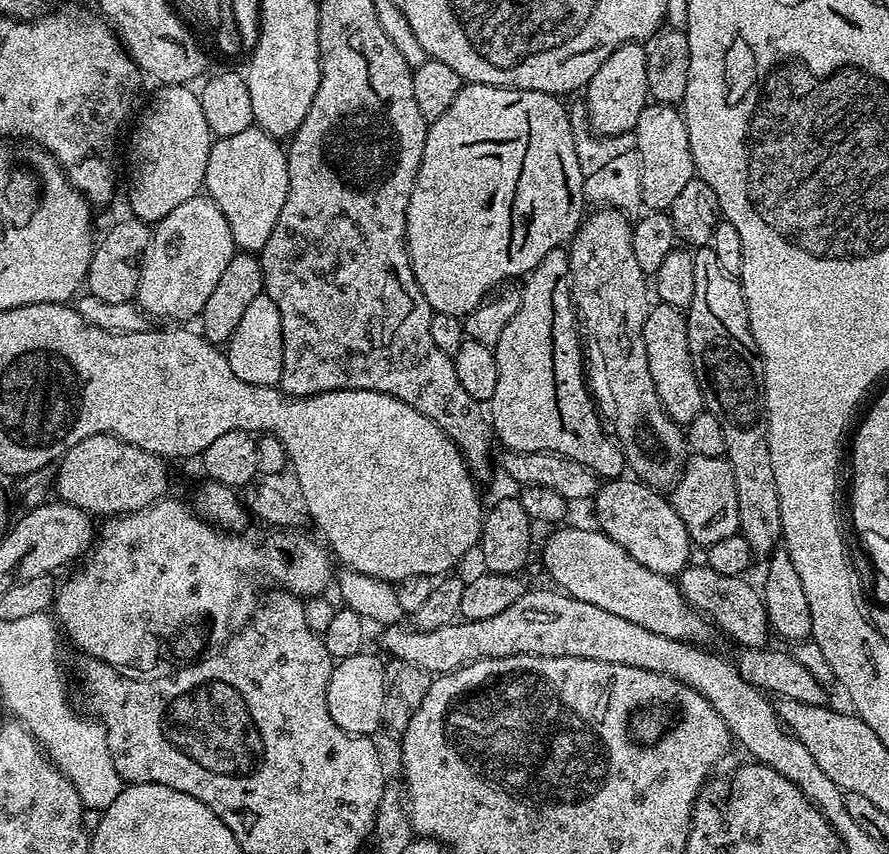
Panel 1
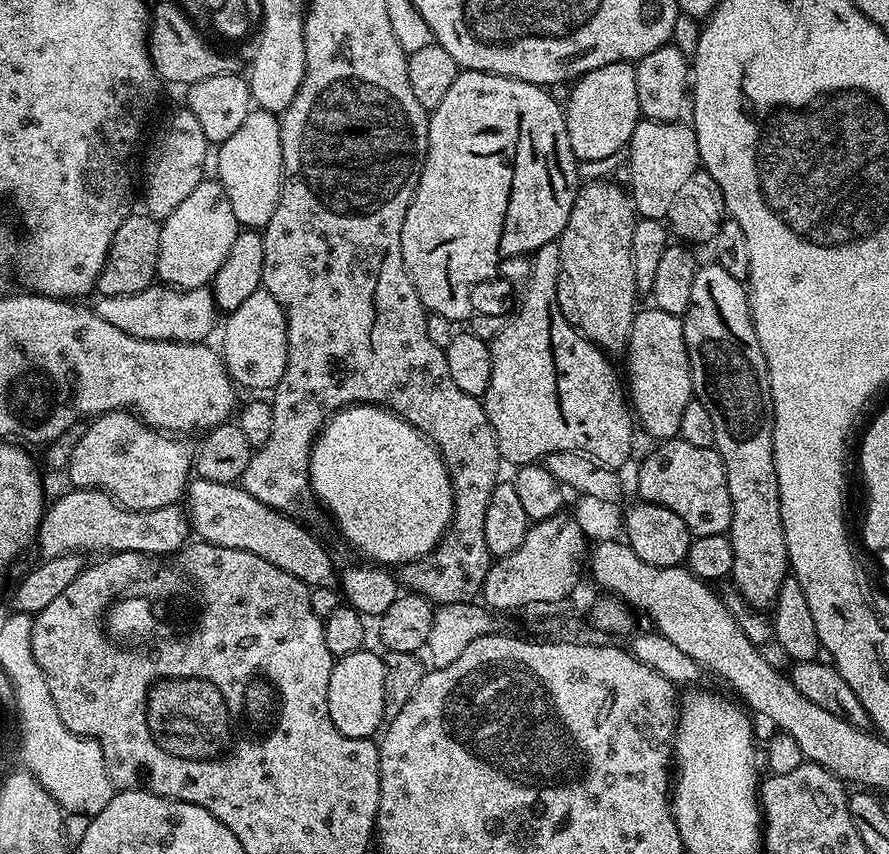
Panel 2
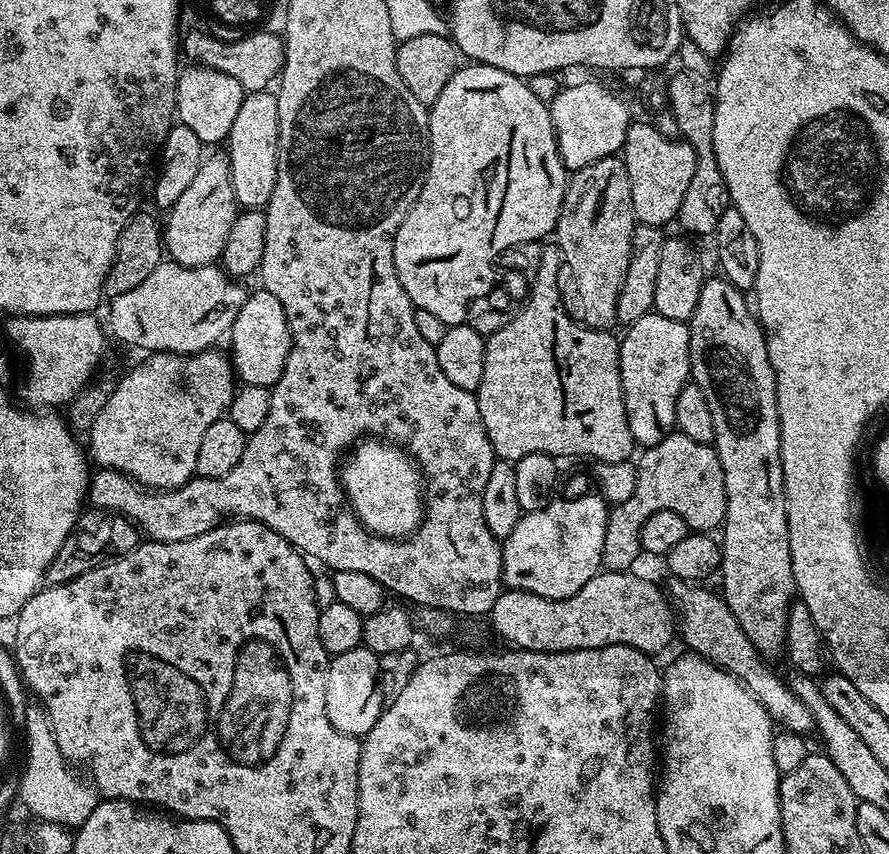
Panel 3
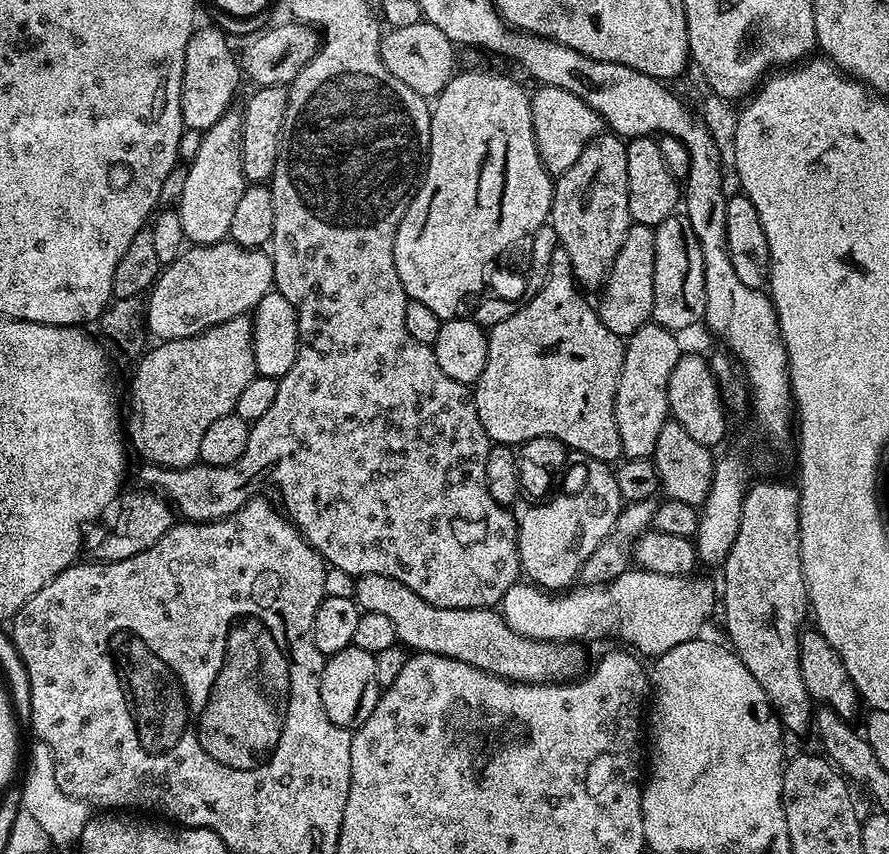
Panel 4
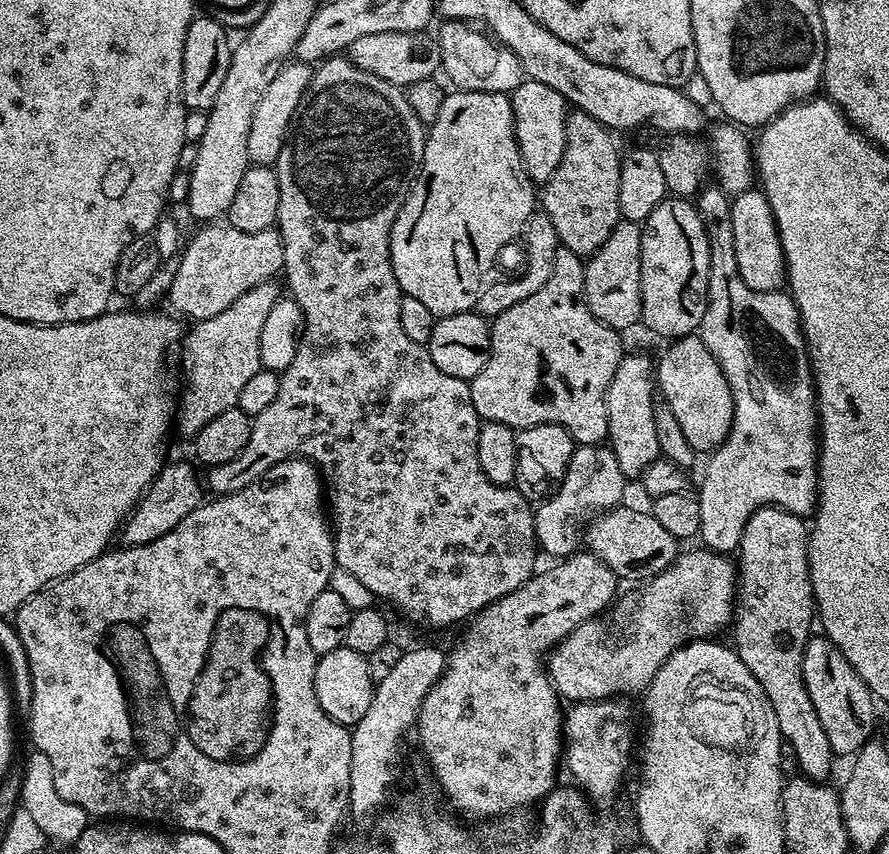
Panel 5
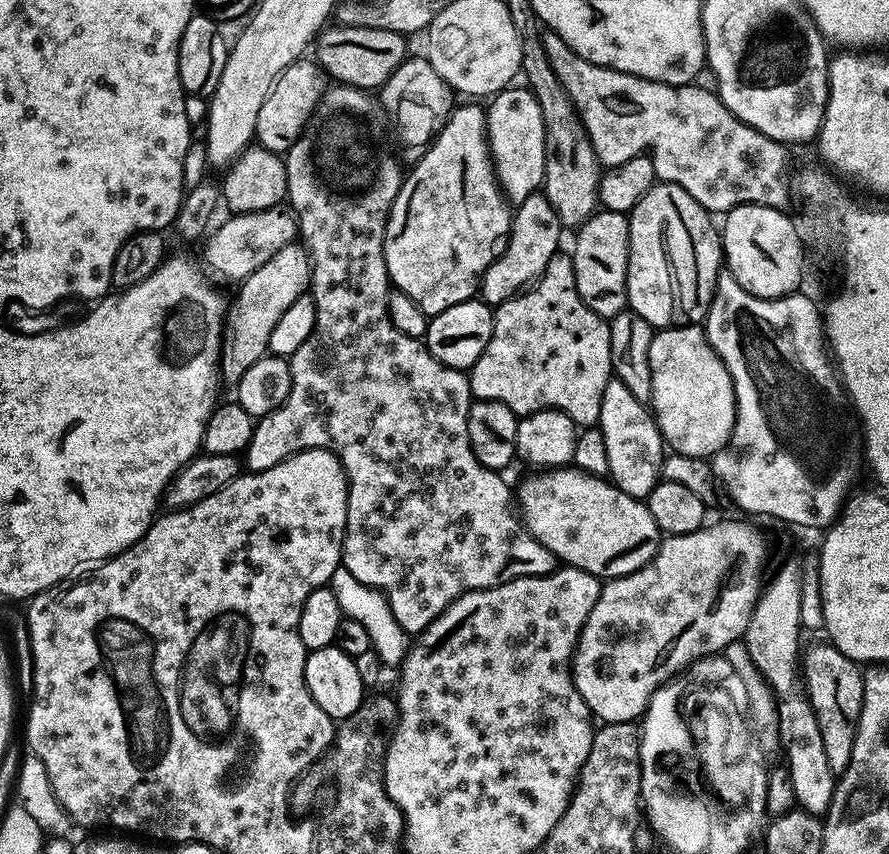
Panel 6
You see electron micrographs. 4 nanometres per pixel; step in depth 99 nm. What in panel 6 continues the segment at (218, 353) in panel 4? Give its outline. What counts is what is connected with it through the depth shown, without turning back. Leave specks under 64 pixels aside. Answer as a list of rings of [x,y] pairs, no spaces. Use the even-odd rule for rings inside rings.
[[[293,242],[282,246],[274,258],[258,266],[254,274],[239,281],[236,297],[231,297],[224,318],[224,335],[220,341],[220,379],[225,385],[239,384],[242,374],[254,366],[263,356],[269,355],[270,333],[278,318],[300,296],[309,291],[311,265],[305,245]]]

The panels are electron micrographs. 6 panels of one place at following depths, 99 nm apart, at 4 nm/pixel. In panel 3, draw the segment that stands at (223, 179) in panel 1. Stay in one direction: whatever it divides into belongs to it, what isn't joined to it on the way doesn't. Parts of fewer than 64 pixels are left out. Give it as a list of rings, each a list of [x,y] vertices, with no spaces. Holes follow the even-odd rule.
[[[249,92],[245,95],[242,107],[230,126],[226,141],[226,155],[230,162],[230,182],[234,186],[234,198],[237,205],[244,210],[263,210],[274,194],[276,181],[276,163],[280,145],[280,119],[276,92]]]

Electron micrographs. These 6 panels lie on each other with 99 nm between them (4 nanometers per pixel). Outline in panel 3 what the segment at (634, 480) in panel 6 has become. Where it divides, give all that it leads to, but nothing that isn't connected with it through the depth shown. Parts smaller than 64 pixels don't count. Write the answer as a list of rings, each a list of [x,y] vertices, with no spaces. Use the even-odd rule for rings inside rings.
[[[658,311],[647,312],[638,322],[623,329],[620,341],[620,377],[624,391],[626,418],[637,445],[649,448],[676,428],[678,394],[689,383],[690,328],[683,320],[666,318]]]

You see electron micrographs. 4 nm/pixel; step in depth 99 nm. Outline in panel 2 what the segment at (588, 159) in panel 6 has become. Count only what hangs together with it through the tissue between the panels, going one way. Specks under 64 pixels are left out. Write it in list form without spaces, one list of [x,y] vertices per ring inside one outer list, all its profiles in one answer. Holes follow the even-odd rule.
[[[592,180],[581,187],[574,198],[574,210],[570,210],[570,218],[559,238],[560,267],[566,288],[572,291],[572,304],[576,307],[575,323],[579,331],[587,336],[601,352],[627,353],[628,339],[634,326],[634,318],[638,311],[636,296],[638,289],[634,278],[634,262],[632,261],[632,243],[634,242],[634,226],[638,217],[632,205],[632,197],[616,184],[608,180]]]

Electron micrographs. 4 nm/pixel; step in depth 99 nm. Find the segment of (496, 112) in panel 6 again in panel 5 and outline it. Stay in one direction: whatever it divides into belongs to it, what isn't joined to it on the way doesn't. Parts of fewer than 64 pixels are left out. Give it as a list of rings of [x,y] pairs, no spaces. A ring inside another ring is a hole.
[[[524,78],[510,93],[516,141],[520,144],[520,157],[533,184],[543,186],[558,170],[566,146],[566,101],[558,90],[550,90],[537,80]]]

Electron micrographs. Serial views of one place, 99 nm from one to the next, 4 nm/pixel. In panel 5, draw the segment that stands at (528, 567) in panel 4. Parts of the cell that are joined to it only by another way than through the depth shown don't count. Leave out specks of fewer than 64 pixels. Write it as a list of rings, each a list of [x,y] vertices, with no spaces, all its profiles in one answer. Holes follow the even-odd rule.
[[[577,444],[568,463],[568,472],[558,487],[534,512],[536,542],[541,553],[549,552],[555,558],[567,558],[582,544],[582,529],[593,518],[619,505],[624,496],[626,478],[611,447],[602,444]]]

